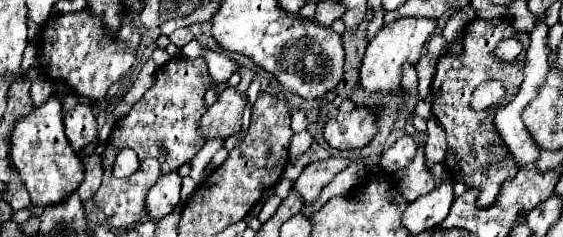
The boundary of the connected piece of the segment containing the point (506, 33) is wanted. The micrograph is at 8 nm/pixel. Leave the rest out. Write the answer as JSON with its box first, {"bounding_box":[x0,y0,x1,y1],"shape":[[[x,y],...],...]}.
{"bounding_box":[432,19,526,207],"shape":[[[474,19],[472,23],[466,25],[464,31],[464,51],[460,57],[450,57],[442,55],[434,81],[432,81],[432,113],[436,121],[444,127],[446,133],[446,143],[448,143],[448,153],[446,153],[446,169],[452,173],[454,165],[460,169],[460,175],[464,179],[464,185],[468,189],[478,189],[478,207],[486,207],[494,203],[494,197],[498,197],[498,189],[502,187],[502,181],[510,181],[520,165],[516,165],[514,157],[510,151],[506,151],[504,141],[498,141],[498,131],[494,129],[494,109],[474,113],[470,109],[470,97],[472,91],[488,81],[488,79],[500,79],[506,87],[504,101],[512,101],[522,85],[522,69],[524,69],[524,55],[522,51],[514,61],[510,63],[498,63],[492,55],[494,47],[506,39],[506,37],[516,37],[520,41],[526,41],[524,33],[518,33],[510,19]]]}

